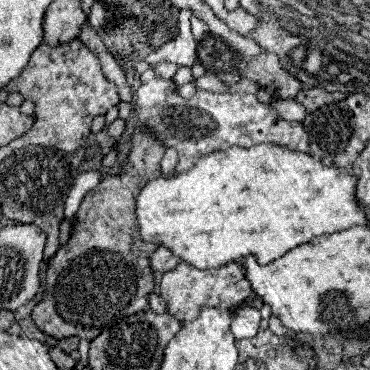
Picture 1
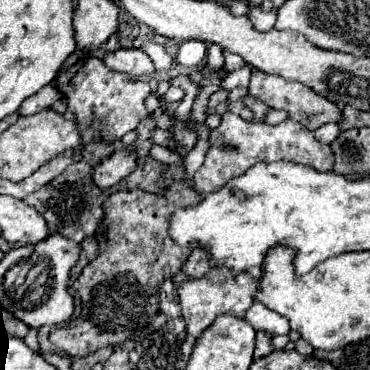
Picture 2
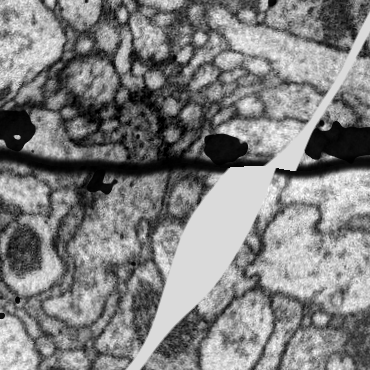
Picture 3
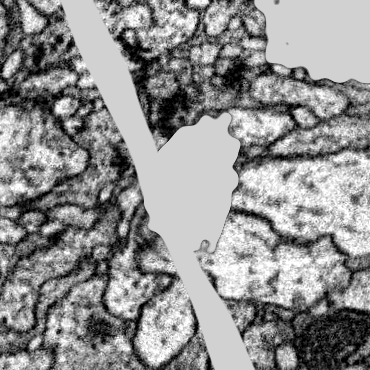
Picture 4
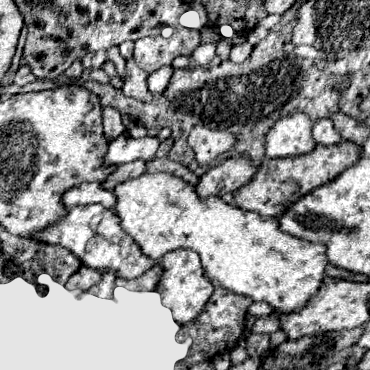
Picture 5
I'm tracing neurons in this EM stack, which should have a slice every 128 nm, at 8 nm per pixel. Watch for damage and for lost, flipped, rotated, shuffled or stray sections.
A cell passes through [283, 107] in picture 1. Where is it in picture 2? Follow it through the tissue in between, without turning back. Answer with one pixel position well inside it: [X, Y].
[327, 133]

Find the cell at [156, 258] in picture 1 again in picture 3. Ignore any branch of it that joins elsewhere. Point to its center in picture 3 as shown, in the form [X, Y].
[181, 199]

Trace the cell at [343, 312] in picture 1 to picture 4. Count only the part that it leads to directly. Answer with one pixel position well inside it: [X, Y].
[241, 254]

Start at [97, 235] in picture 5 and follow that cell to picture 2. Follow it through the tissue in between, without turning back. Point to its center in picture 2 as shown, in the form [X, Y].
[20, 224]

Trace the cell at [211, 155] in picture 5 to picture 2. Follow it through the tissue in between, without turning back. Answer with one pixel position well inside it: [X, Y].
[236, 145]

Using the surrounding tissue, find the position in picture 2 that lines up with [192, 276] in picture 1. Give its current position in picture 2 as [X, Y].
[214, 294]

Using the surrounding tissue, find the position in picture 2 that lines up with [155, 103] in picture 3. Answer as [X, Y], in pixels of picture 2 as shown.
[175, 114]

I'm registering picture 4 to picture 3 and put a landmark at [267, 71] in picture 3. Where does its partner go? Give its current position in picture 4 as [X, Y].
[241, 61]

